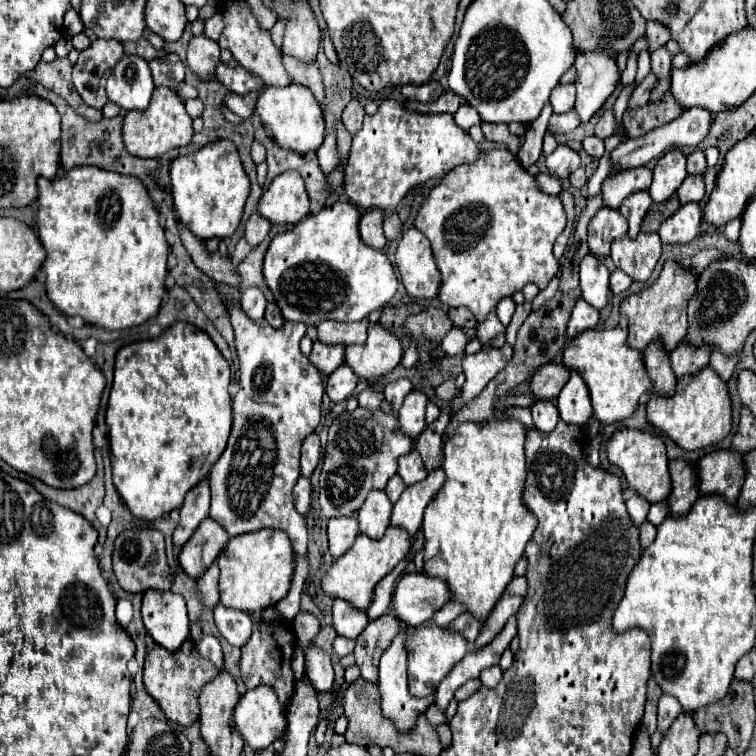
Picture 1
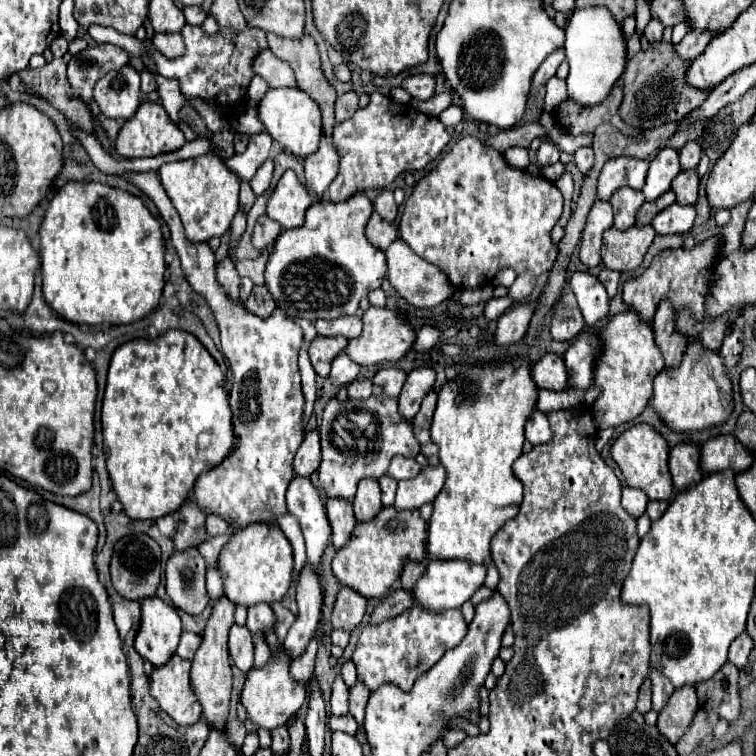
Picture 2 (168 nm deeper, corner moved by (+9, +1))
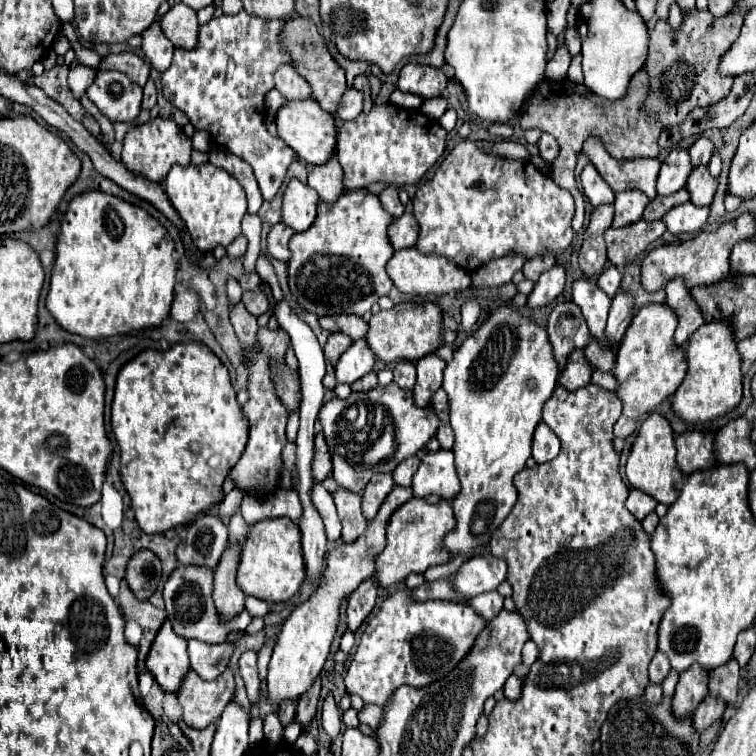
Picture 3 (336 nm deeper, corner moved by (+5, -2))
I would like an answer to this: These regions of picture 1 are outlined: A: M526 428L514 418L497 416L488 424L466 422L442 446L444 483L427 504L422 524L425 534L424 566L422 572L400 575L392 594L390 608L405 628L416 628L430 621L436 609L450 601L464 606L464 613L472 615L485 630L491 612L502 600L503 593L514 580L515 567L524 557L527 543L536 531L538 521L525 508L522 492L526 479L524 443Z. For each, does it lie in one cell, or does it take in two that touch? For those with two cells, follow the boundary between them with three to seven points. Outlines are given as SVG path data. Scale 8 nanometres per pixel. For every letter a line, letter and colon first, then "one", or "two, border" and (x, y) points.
A: two, border (422, 572), (433, 578), (440, 579), (446, 585), (450, 599)

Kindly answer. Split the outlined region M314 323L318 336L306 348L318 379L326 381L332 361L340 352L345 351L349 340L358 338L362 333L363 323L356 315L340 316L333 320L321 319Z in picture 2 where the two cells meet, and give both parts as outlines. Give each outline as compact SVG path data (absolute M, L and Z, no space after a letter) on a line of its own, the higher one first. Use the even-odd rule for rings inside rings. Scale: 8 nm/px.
M356 315L340 316L333 320L317 320L314 322L318 335L344 336L348 340L358 338L362 333L363 323Z
M318 335L306 346L310 363L318 379L326 381L331 372L331 364L334 358L345 351L349 340L344 336L322 336Z

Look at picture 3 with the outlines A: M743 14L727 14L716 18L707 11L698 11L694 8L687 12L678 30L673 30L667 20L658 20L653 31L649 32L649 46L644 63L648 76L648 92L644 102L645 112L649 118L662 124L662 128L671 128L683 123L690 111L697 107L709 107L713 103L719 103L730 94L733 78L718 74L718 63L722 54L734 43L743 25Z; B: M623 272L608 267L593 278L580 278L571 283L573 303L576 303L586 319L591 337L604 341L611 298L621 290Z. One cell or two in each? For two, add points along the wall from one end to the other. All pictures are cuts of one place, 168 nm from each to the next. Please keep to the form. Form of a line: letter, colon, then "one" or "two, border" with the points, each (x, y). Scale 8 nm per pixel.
A: one
B: two, border (596, 277), (596, 283), (611, 297)

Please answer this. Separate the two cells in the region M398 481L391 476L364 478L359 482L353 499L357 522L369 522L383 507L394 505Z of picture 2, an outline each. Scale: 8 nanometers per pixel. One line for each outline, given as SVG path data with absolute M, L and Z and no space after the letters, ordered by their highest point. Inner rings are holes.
M385 475L378 479L378 483L380 483L383 507L394 505L398 481L391 478L391 476Z
M364 478L359 482L353 499L353 510L357 522L369 522L383 508L378 479Z

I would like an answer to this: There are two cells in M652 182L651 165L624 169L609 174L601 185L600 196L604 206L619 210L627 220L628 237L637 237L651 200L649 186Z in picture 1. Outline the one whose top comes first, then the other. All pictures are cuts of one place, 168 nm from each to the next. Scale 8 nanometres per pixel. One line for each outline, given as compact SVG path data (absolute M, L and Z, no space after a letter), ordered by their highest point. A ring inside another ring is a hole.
M651 165L624 169L609 174L601 185L604 206L618 210L623 200L636 191L648 190L652 182Z
M649 190L636 191L623 200L618 210L627 220L628 237L634 238L639 235L645 214L653 203Z

